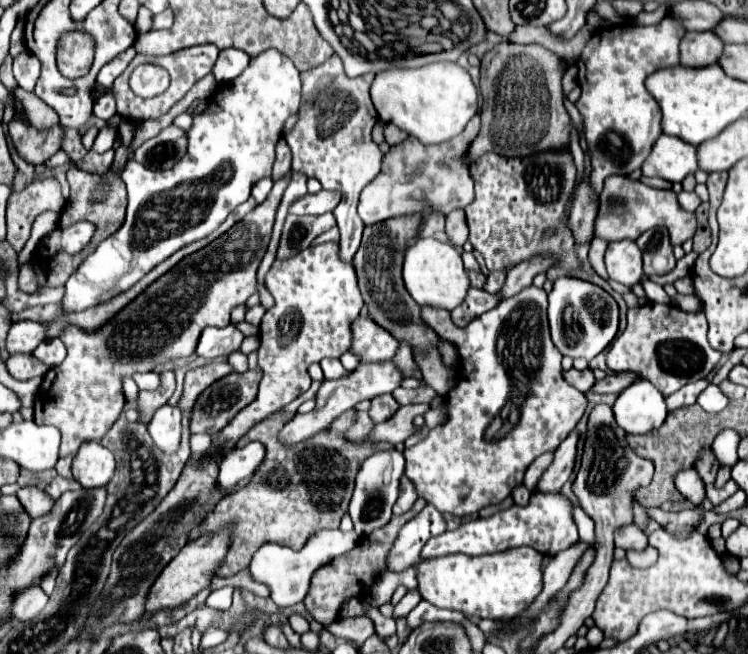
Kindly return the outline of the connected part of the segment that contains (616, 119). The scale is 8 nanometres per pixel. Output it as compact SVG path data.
M665 16L655 26L635 26L635 24L619 24L619 26L607 26L597 30L587 46L583 48L581 56L577 58L577 84L581 88L581 98L577 100L577 108L581 116L585 118L585 136L587 146L591 152L593 172L591 172L591 184L597 192L603 188L603 180L613 174L631 174L633 170L641 168L647 156L651 154L651 148L655 140L663 134L661 130L661 108L655 102L655 98L645 88L645 78L657 70L679 66L679 44L685 34L685 26L675 16Z

